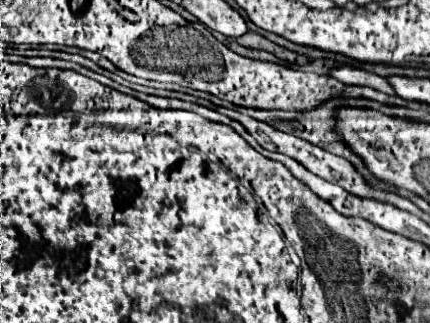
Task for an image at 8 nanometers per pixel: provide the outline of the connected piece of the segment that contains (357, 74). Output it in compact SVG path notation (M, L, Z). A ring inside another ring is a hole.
M339 66L339 68L335 68L333 78L337 78L343 84L349 84L349 86L369 86L369 88L375 88L379 92L395 96L393 86L385 78L381 78L377 74L369 74L369 72L361 70L361 68L355 68L355 66Z

